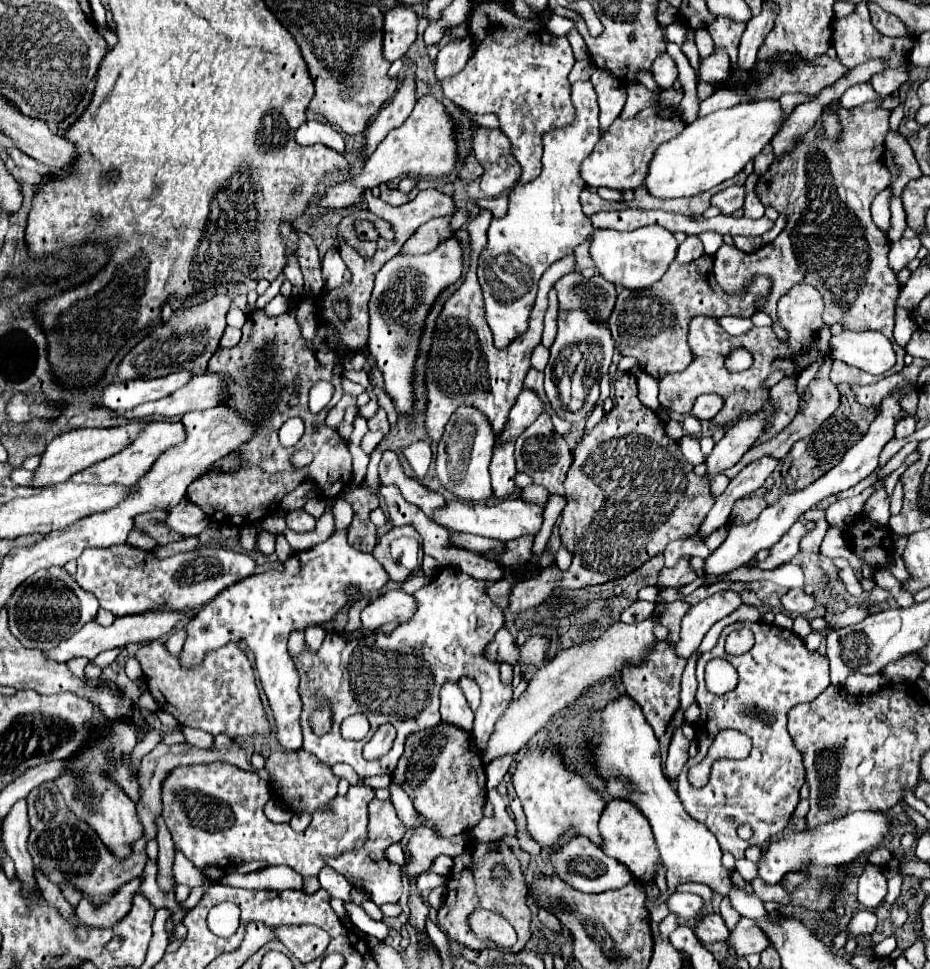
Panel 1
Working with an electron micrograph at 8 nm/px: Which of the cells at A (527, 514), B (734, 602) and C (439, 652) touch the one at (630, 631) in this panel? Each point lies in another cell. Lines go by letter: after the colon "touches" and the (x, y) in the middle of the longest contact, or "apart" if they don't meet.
A: apart
B: touches (680, 625)
C: touches (496, 722)

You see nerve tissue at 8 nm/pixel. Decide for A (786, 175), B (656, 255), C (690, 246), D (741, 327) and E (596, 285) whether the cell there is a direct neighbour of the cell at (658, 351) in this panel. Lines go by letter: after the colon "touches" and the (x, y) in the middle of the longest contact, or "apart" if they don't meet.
A: touches (747, 285)
B: touches (649, 285)
C: touches (689, 261)
D: touches (734, 316)
E: touches (613, 308)

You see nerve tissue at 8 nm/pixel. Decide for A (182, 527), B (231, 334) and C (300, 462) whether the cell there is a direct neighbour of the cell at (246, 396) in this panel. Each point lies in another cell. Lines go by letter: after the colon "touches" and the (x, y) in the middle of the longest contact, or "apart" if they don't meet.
A: touches (198, 507)
B: touches (236, 344)
C: touches (292, 453)

